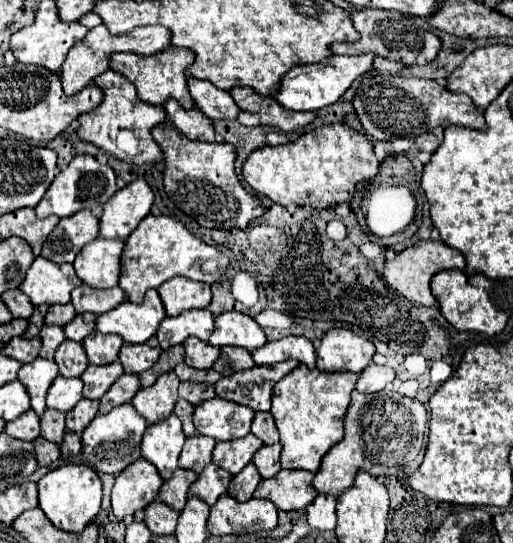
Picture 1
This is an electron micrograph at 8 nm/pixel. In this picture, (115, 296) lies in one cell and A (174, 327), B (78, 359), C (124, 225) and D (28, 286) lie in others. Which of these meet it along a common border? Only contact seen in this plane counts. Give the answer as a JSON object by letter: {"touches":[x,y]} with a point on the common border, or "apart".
{"A":"apart","B":"apart","C":"apart","D":{"touches":[73,290]}}

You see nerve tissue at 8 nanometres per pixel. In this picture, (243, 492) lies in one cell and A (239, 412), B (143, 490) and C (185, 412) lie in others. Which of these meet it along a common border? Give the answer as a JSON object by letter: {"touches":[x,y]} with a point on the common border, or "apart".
{"A":"apart","B":"apart","C":"apart"}

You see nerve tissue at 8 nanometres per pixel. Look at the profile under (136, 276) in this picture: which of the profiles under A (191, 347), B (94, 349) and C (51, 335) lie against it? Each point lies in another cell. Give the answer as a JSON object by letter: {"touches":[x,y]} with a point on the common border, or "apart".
{"A":"apart","B":"apart","C":"apart"}

